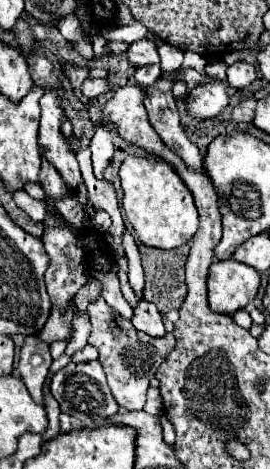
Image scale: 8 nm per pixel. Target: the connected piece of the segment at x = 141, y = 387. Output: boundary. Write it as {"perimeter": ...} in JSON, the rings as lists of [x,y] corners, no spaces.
{"perimeter":[[[103,298],[91,302],[87,312],[91,318],[89,344],[99,350],[99,362],[105,368],[113,398],[125,410],[141,410],[145,404],[145,394],[149,390],[149,380],[157,374],[157,368],[173,350],[175,336],[165,334],[165,338],[149,338],[149,334],[141,334],[139,330],[133,330],[131,320],[123,318]]]}

